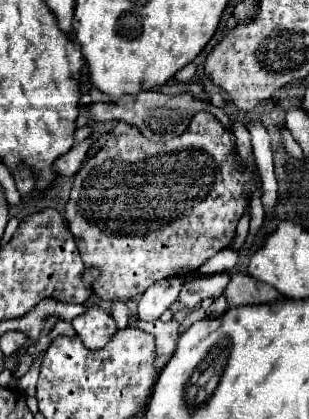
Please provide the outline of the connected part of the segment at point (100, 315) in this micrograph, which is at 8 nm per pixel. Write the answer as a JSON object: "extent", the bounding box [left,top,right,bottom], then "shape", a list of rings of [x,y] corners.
{"extent":[71,306,117,350],"shape":[[[87,306],[87,310],[73,318],[71,324],[89,350],[103,348],[117,330],[113,318],[99,306]]]}

